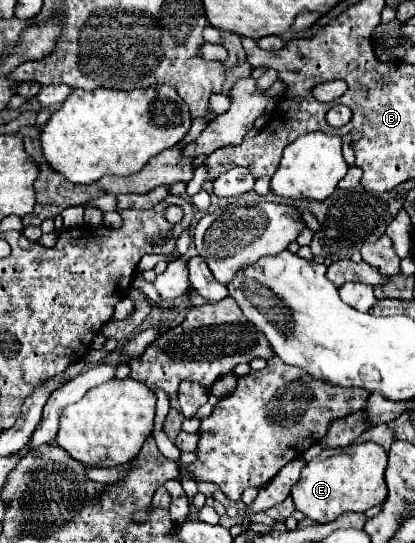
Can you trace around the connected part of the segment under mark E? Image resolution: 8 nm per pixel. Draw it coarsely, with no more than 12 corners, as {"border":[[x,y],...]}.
{"border":[[378,443],[324,449],[292,487],[316,523],[386,499]]}

